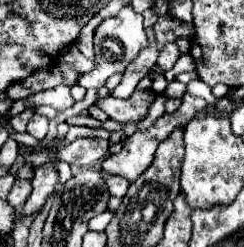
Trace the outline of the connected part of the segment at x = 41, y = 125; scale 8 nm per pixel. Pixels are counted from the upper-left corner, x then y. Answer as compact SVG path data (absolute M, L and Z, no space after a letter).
M35 114L35 118L31 118L31 122L27 124L27 132L29 132L31 136L35 136L37 140L43 140L43 138L45 138L47 128L49 128L49 118L39 116L39 114Z

